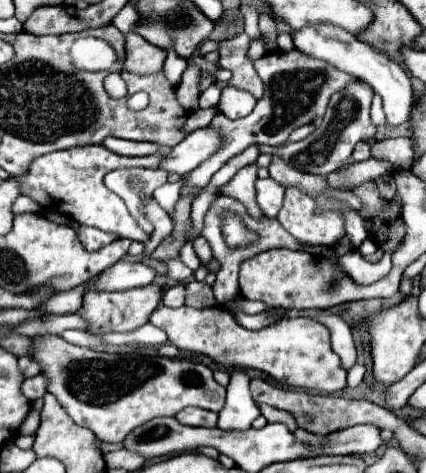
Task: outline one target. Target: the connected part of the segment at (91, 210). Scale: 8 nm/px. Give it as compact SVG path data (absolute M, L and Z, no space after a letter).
M84 145L84 147L70 147L64 151L54 151L46 153L38 159L34 159L28 167L28 171L20 177L16 177L20 195L30 197L36 201L42 209L46 211L58 211L64 217L86 225L86 227L96 227L106 233L114 233L120 239L130 239L130 241L148 241L148 235L136 225L132 215L128 213L124 201L118 195L112 195L102 179L106 173L114 169L124 169L124 167L156 167L158 155L148 155L148 157L122 157L112 151L108 151L102 145Z

